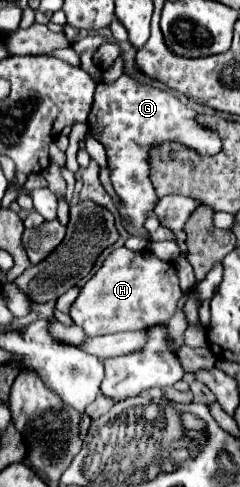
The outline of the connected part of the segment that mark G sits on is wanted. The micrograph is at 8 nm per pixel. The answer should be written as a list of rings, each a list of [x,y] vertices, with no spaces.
[[[120,76],[116,82],[112,84],[98,84],[96,92],[94,92],[94,104],[92,104],[92,112],[88,116],[88,124],[92,126],[94,136],[100,140],[100,130],[102,130],[102,144],[106,146],[106,154],[108,154],[108,168],[110,168],[110,180],[112,186],[116,190],[116,194],[120,196],[120,200],[124,202],[120,208],[120,216],[122,216],[122,226],[126,228],[128,234],[132,236],[142,236],[140,230],[144,228],[146,222],[146,214],[152,212],[158,196],[150,184],[148,178],[148,150],[154,144],[162,144],[162,142],[182,142],[184,146],[194,148],[200,154],[216,154],[220,150],[220,138],[216,132],[200,128],[194,124],[194,116],[196,112],[190,110],[188,106],[184,106],[172,92],[168,90],[160,90],[154,86],[144,86],[134,82],[130,76]]]

